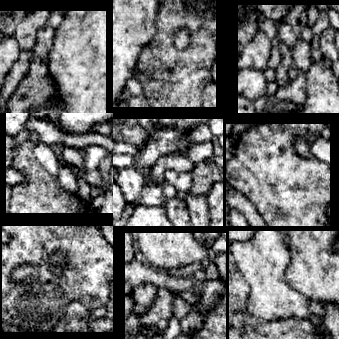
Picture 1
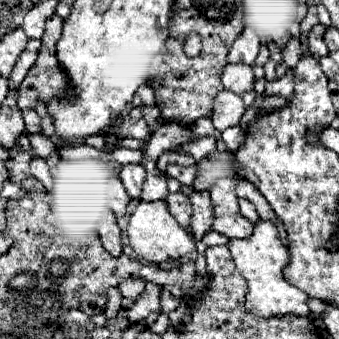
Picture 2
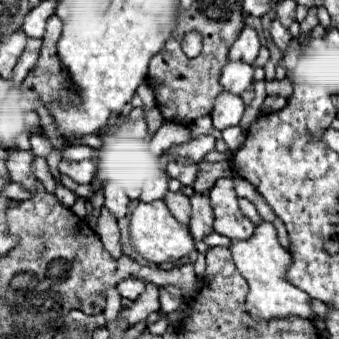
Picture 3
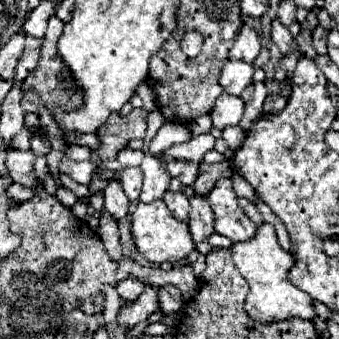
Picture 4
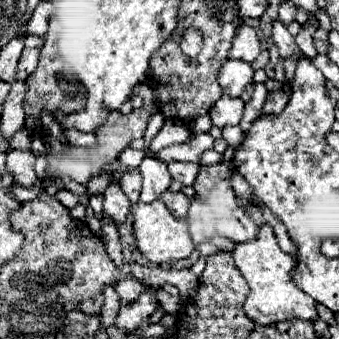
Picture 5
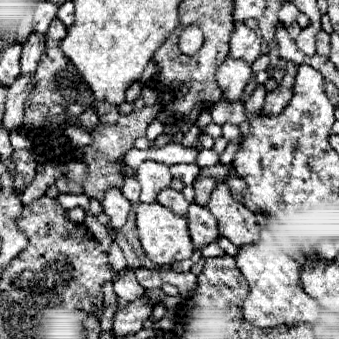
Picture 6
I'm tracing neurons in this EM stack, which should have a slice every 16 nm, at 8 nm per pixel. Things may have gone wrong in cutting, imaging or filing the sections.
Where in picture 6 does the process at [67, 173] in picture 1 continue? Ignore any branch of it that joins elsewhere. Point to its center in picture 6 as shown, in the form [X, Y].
[70, 201]

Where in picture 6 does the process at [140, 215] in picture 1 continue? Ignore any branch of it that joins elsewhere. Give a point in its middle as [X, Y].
[165, 238]

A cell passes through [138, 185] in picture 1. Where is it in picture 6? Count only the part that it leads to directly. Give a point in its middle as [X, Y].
[131, 188]

